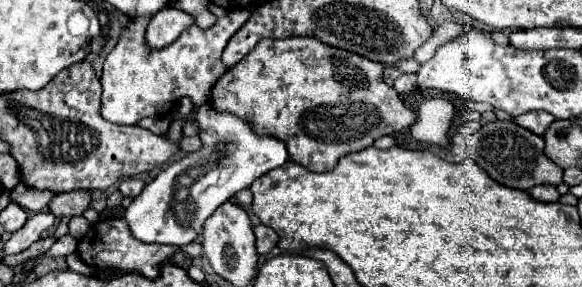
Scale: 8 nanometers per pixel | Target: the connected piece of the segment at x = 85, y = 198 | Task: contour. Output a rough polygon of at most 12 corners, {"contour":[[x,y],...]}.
{"contour":[[61,192],[47,208],[55,216],[81,216],[91,194]]}

